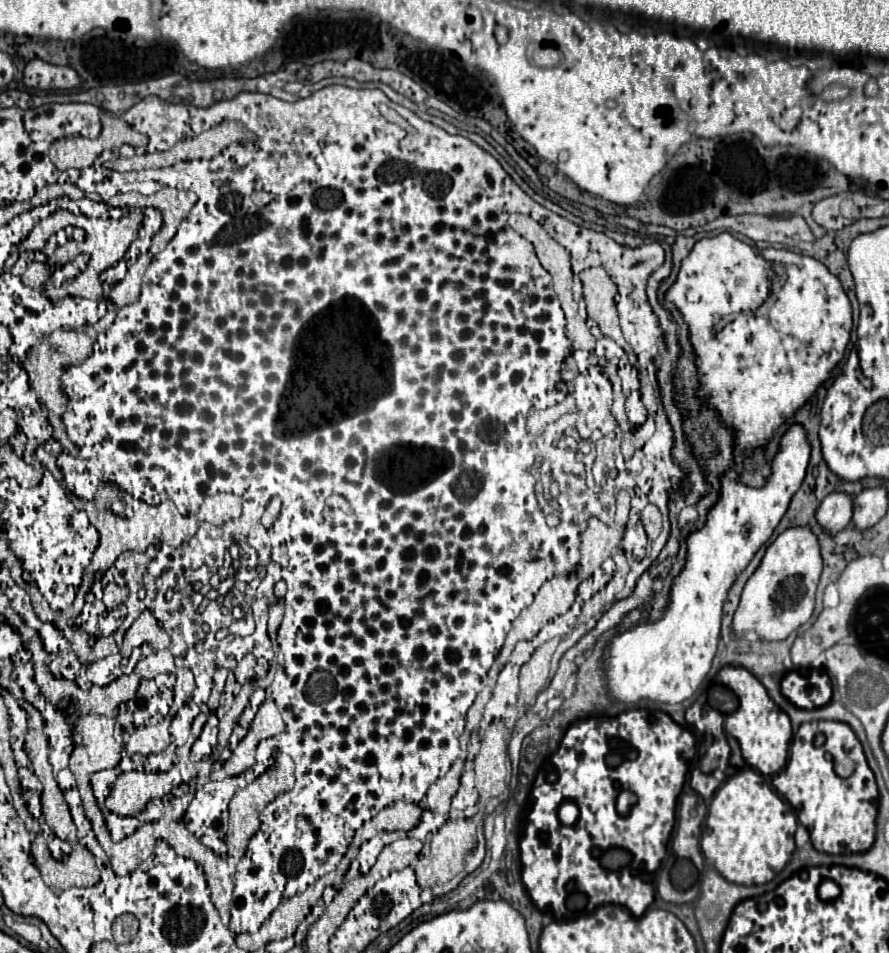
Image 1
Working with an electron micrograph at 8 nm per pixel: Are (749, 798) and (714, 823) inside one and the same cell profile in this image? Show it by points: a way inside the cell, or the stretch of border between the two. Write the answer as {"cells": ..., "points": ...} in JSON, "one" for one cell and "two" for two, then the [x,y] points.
{"cells":"one","points":[[728,812],[724,824]]}

